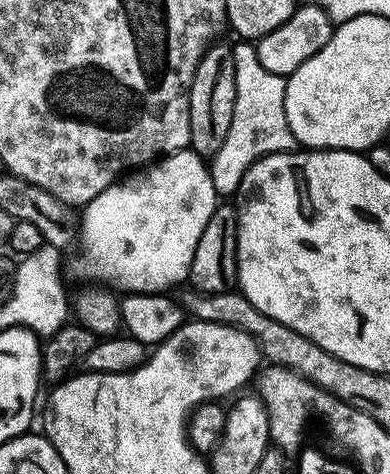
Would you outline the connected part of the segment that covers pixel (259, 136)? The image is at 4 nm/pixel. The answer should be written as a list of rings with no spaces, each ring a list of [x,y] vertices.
[[[236,43],[231,46],[236,80],[234,119],[222,147],[210,159],[212,182],[217,194],[235,194],[244,178],[244,172],[260,157],[270,153],[287,153],[297,148],[298,142],[286,119],[284,110],[285,78],[274,75],[262,67],[256,54],[255,44]]]

